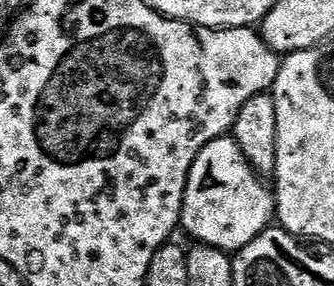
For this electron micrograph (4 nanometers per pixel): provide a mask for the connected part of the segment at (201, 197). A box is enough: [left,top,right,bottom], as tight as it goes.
[181,137,276,252]

